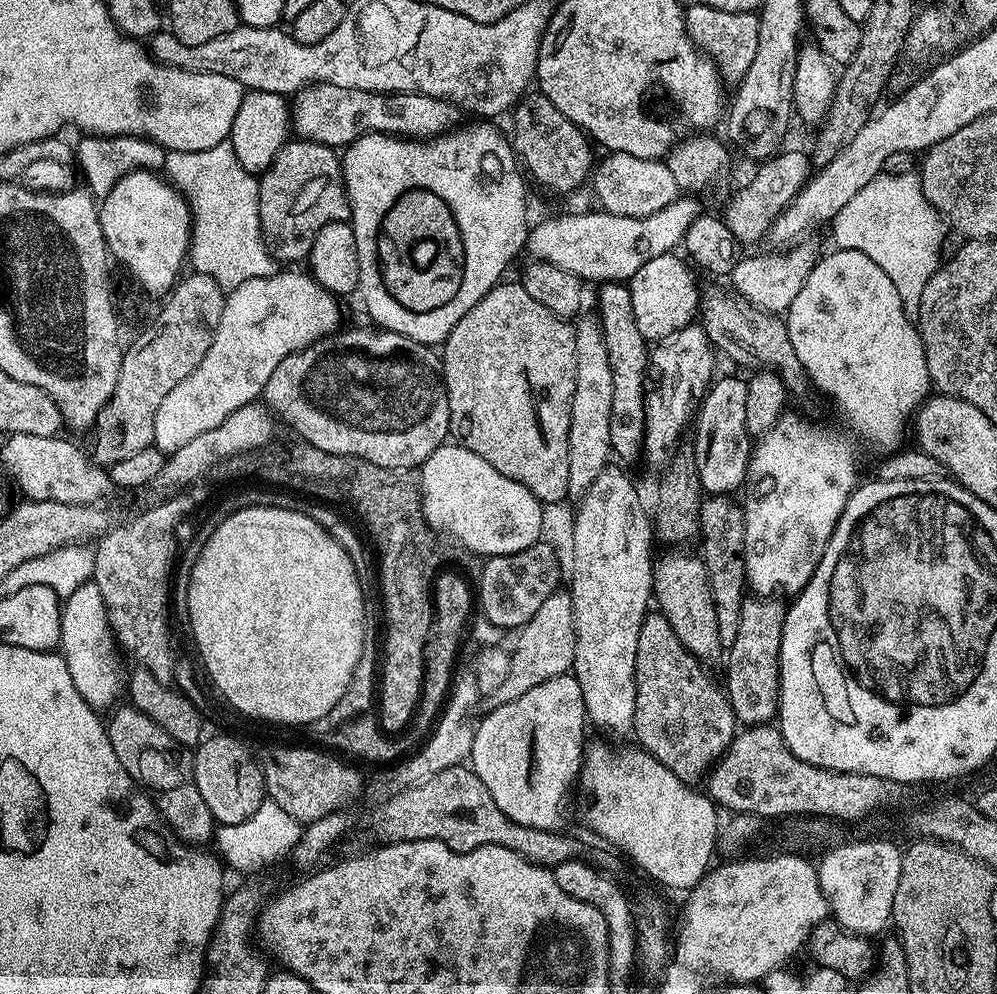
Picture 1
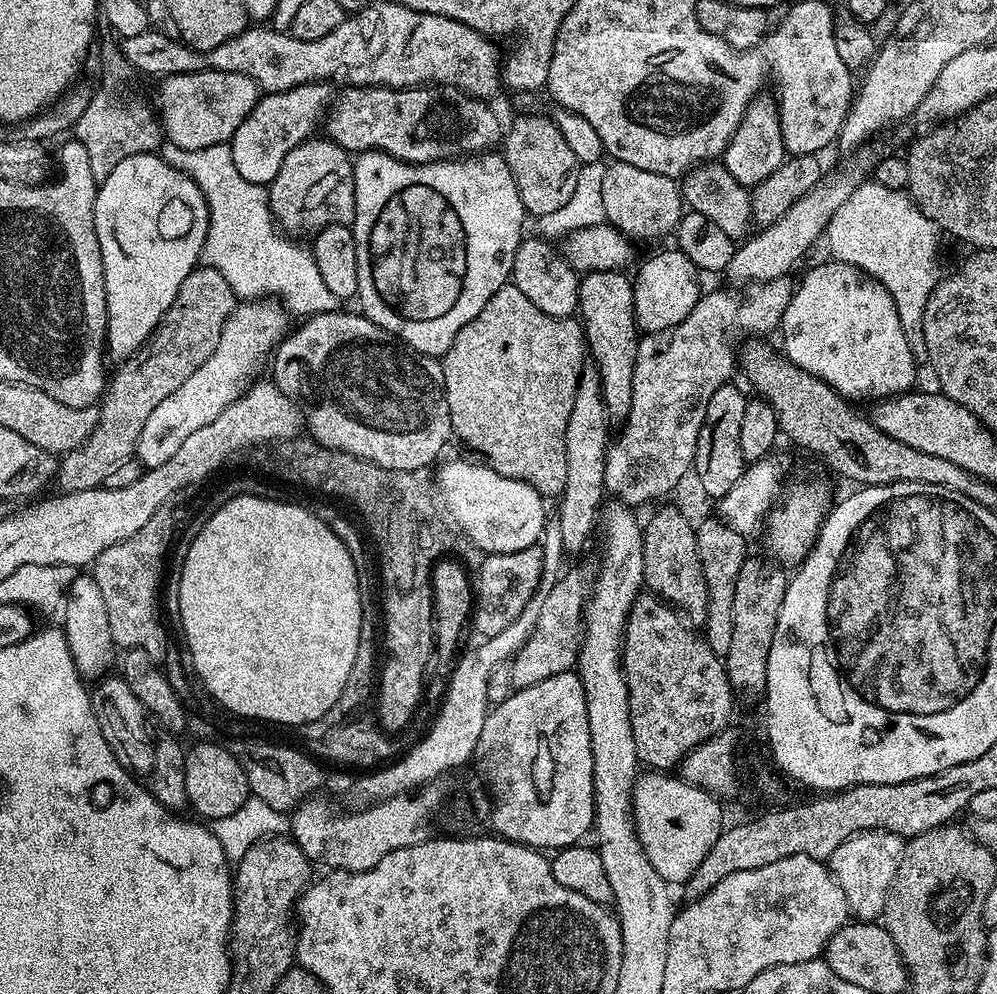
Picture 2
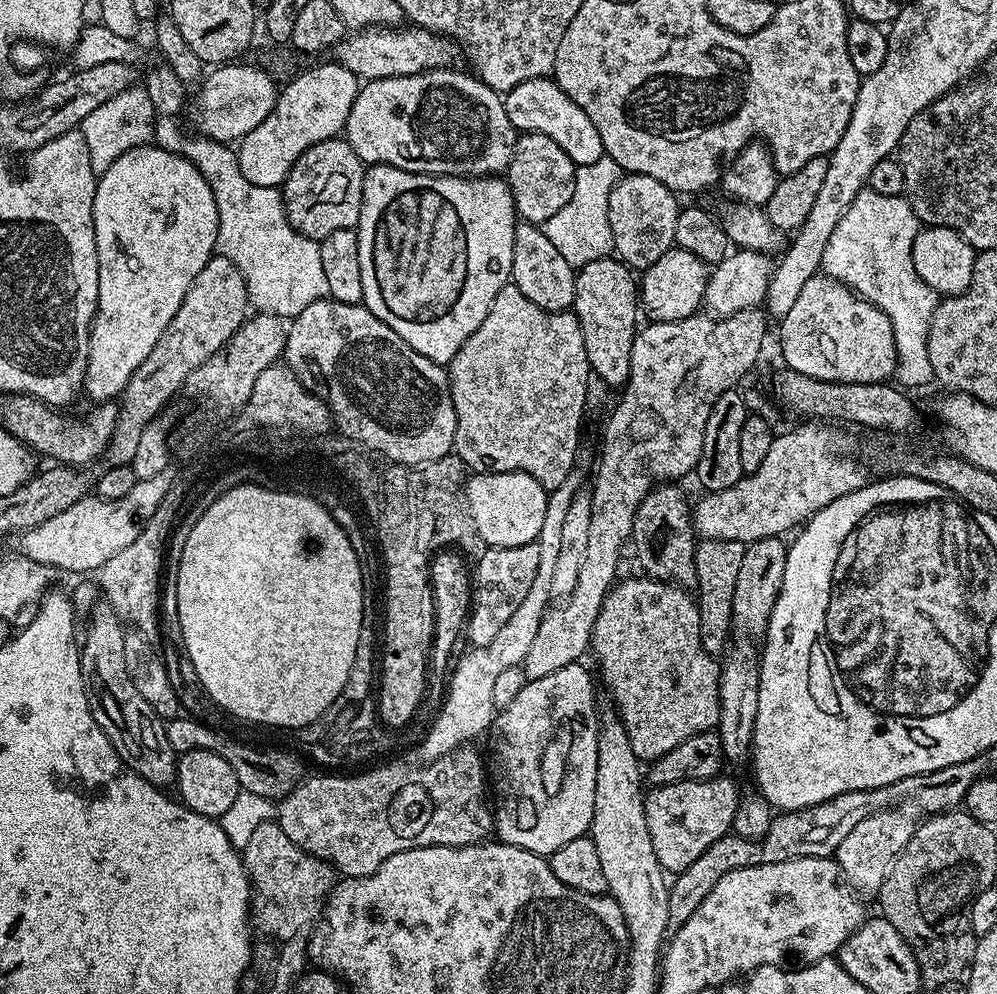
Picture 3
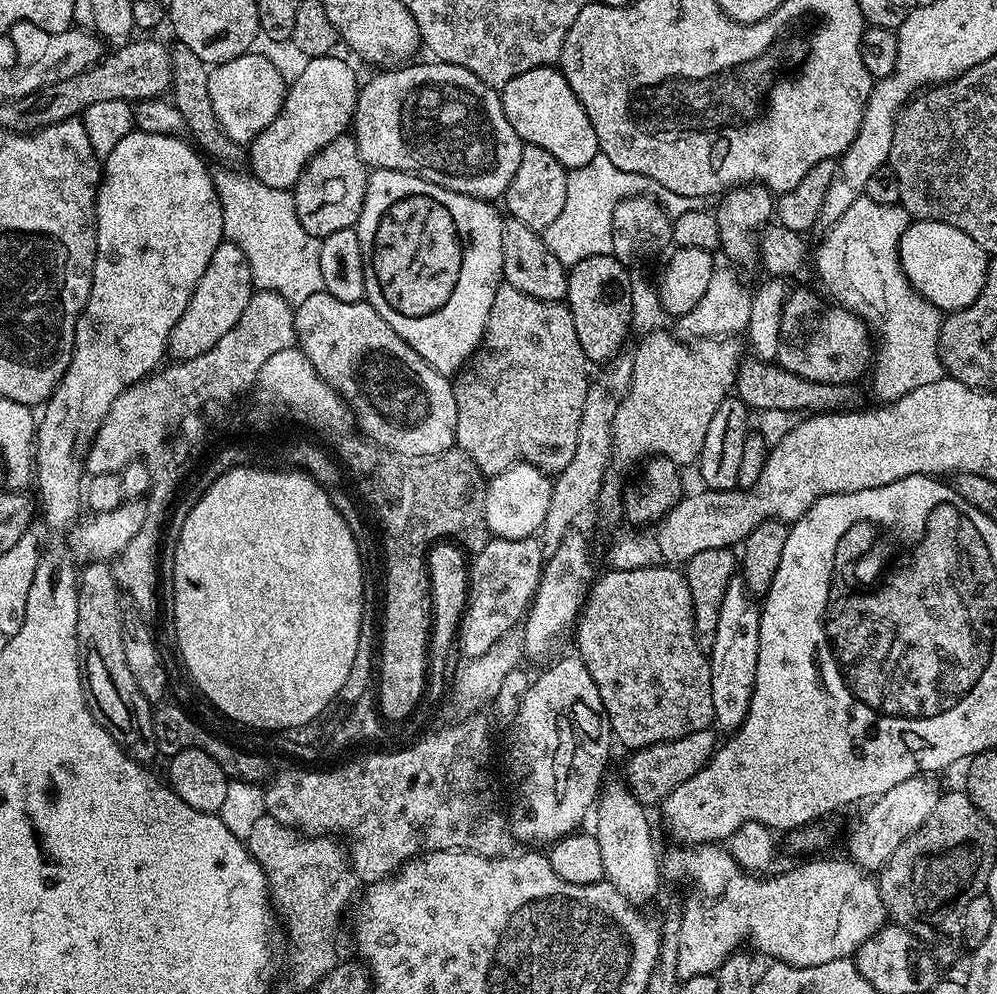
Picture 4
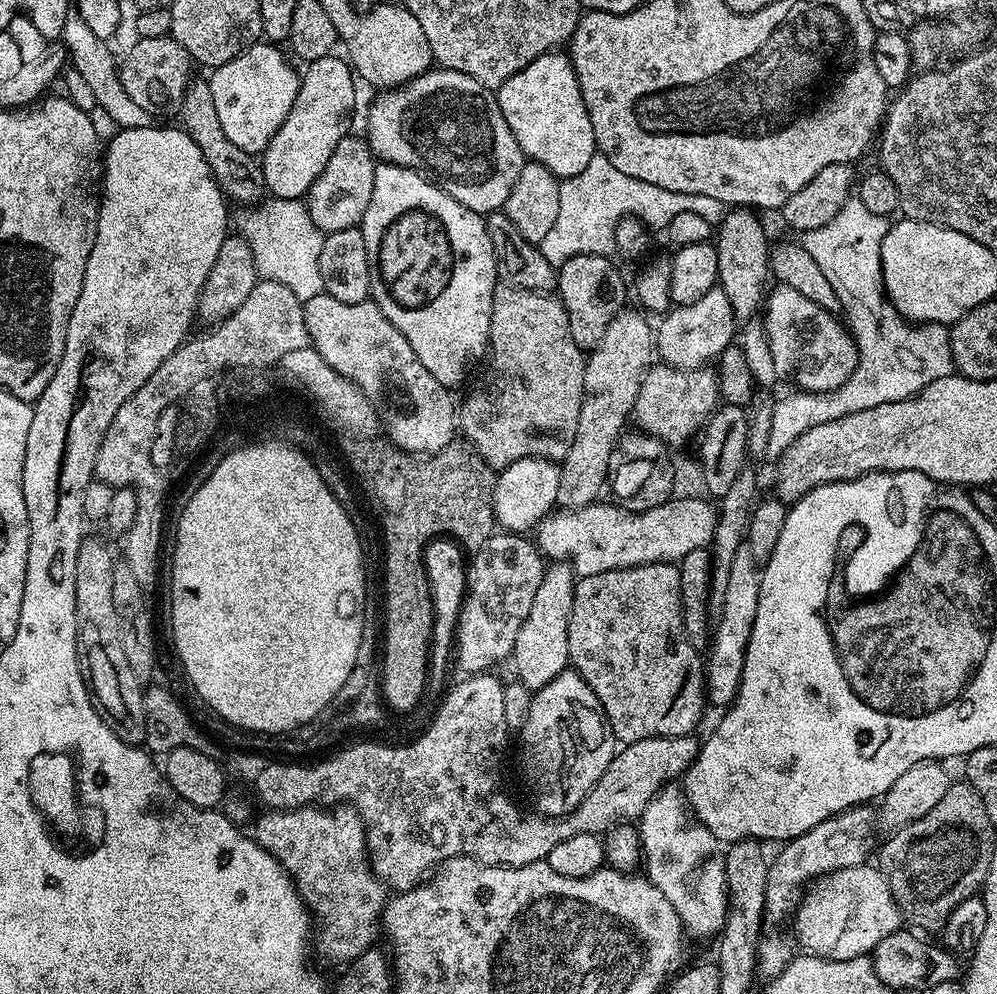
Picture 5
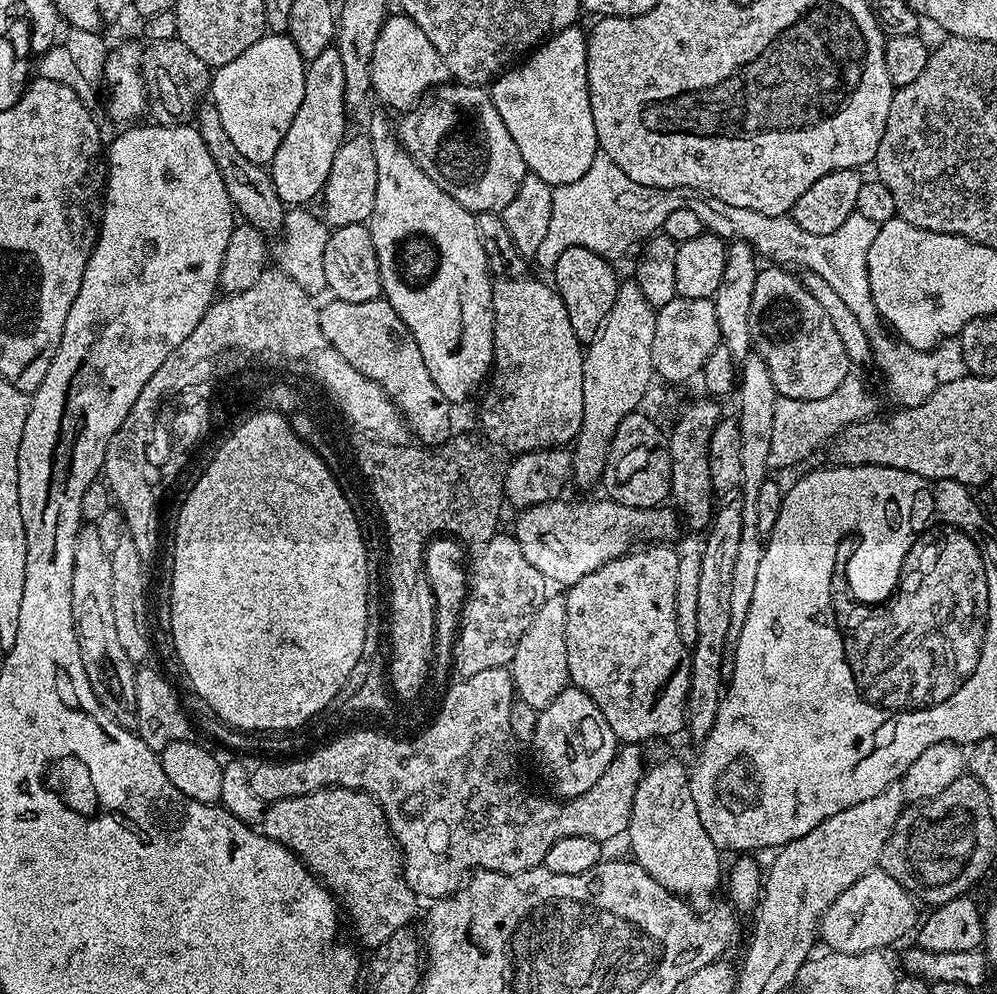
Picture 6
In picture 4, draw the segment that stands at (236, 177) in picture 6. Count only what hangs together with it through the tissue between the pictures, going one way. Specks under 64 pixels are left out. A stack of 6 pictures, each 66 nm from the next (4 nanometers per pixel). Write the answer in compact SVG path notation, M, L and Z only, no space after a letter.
M179 42L173 43L170 48L172 64L172 102L182 114L187 133L194 136L193 141L197 147L207 156L211 156L222 166L240 166L246 160L245 149L233 142L217 121L214 114L213 102L209 94L209 67L189 47Z

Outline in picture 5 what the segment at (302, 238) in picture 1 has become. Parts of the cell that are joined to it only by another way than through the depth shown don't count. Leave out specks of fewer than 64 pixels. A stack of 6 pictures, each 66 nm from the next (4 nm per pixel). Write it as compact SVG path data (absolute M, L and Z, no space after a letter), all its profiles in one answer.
M349 134L334 146L334 154L330 154L330 162L318 174L314 186L310 186L306 197L306 205L310 218L324 234L355 228L366 214L366 206L370 206L370 194L374 194L374 174L377 159L372 148L363 135Z

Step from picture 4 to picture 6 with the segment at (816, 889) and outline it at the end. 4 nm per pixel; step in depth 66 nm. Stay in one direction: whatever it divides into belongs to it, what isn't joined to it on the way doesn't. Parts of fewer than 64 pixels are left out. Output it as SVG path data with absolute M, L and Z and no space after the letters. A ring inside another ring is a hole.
M660 760L656 765L649 767L640 780L638 790L634 794L632 813L628 819L626 841L632 847L631 859L646 870L666 890L675 896L682 896L693 905L700 903L722 884L722 868L720 872L721 849L706 834L706 826L702 826L702 818L698 818L698 806L694 806L694 794L690 790L690 772L680 760ZM873 870L862 874L858 882L834 898L820 919L818 936L822 944L824 940L825 949L842 954L856 955L859 952L884 950L887 944L902 939L908 931L911 933L917 927L916 908L917 901L897 880L890 878L890 874Z

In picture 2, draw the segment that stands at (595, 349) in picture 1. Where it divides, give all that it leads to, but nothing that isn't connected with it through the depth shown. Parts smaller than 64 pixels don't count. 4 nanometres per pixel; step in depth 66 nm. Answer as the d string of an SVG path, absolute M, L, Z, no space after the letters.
M594 366L585 367L578 382L574 398L574 410L570 412L570 422L566 426L566 486L558 497L560 504L560 533L565 553L580 552L600 510L600 502L606 498L604 471L610 443L608 412L604 409L603 382L600 372Z

